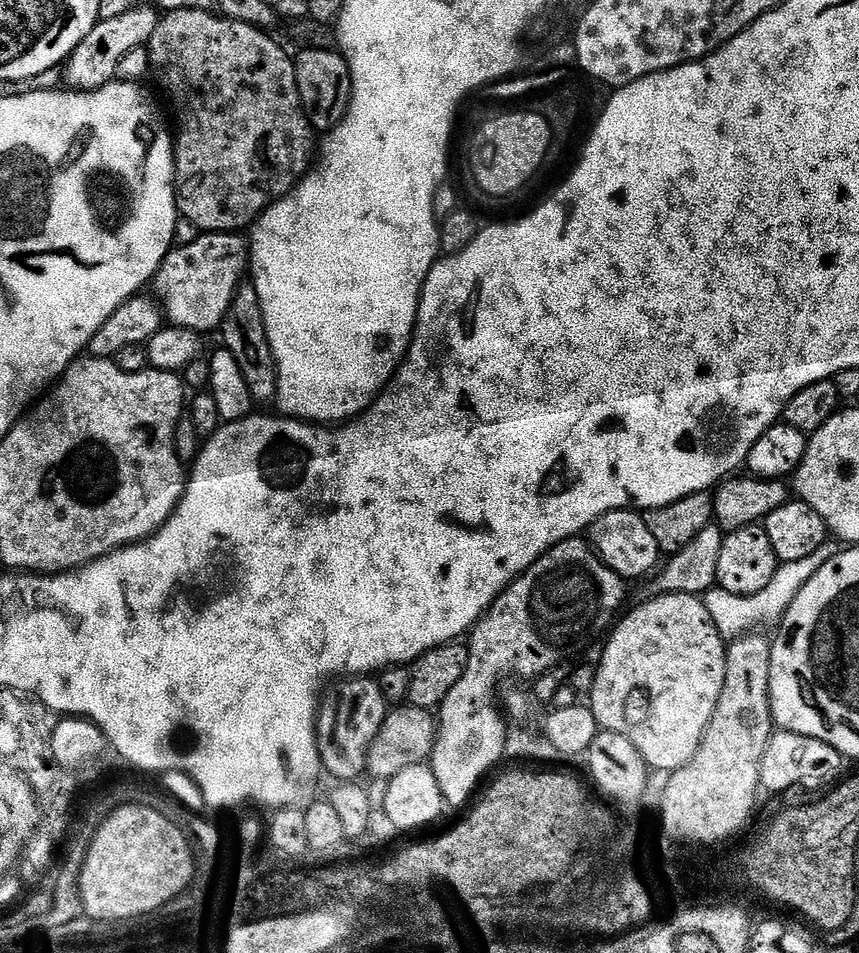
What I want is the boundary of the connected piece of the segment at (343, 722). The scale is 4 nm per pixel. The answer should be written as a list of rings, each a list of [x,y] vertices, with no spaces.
[[[352,674],[341,679],[328,693],[323,693],[318,704],[318,715],[316,717],[316,745],[320,751],[320,762],[325,773],[328,772],[340,782],[352,782],[360,775],[365,775],[368,767],[368,751],[382,726],[382,722],[388,717],[390,705],[385,700],[379,683],[375,679],[364,674]]]

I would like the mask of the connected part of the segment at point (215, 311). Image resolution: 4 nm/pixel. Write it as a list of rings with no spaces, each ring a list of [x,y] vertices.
[[[240,232],[200,234],[194,242],[173,247],[172,251],[166,254],[160,269],[155,274],[154,285],[156,284],[157,292],[155,295],[171,323],[183,328],[192,328],[201,334],[209,334],[208,332],[214,331],[215,328],[217,331],[223,325],[224,319],[228,317],[232,299],[236,296],[236,290],[250,268],[250,244],[245,237],[244,240],[242,237]]]

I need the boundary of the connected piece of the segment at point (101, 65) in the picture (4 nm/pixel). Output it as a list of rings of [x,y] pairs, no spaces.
[[[141,6],[130,10],[126,14],[118,14],[118,18],[103,18],[97,23],[86,38],[78,45],[72,55],[68,57],[63,65],[64,80],[69,89],[78,92],[93,92],[95,88],[100,88],[103,84],[111,84],[117,79],[116,71],[128,59],[131,52],[143,49],[148,43],[148,39],[154,34],[158,26],[160,16],[155,7]]]

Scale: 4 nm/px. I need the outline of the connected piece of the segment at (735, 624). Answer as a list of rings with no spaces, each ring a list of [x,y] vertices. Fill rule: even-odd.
[[[829,538],[822,546],[818,546],[818,550],[814,550],[814,554],[798,558],[798,562],[781,563],[774,578],[770,578],[769,584],[753,596],[730,594],[730,590],[719,586],[703,593],[702,599],[714,626],[721,636],[735,638],[759,629],[761,627],[759,624],[775,625],[786,614],[794,598],[798,598],[798,590],[802,590],[802,586],[806,586],[806,582],[810,582],[810,578],[814,578],[814,574],[818,574],[818,570],[822,570],[822,566],[826,566],[826,562],[830,562],[830,558],[834,558],[840,551],[842,551],[841,541]]]

